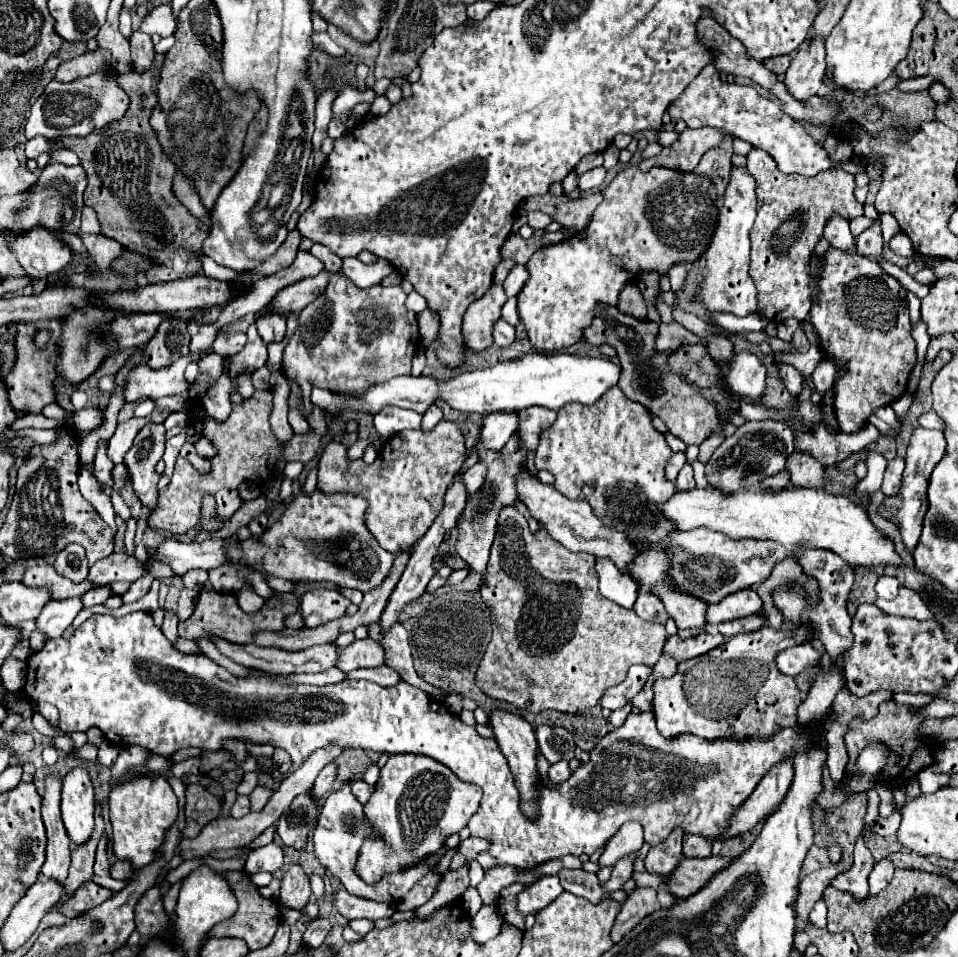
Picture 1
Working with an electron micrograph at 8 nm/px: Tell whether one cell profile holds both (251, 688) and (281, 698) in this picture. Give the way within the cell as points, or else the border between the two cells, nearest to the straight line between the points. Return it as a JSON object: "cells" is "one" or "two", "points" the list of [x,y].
{"cells":"one","points":[[264,697]]}

